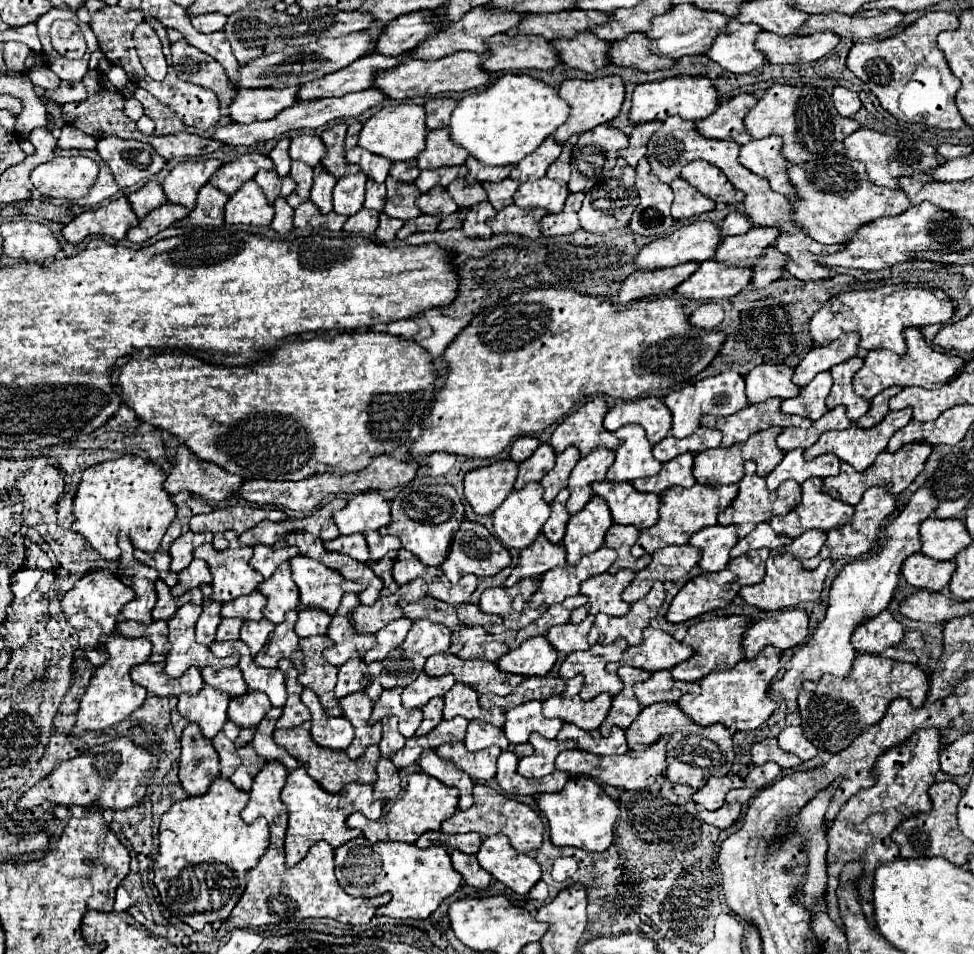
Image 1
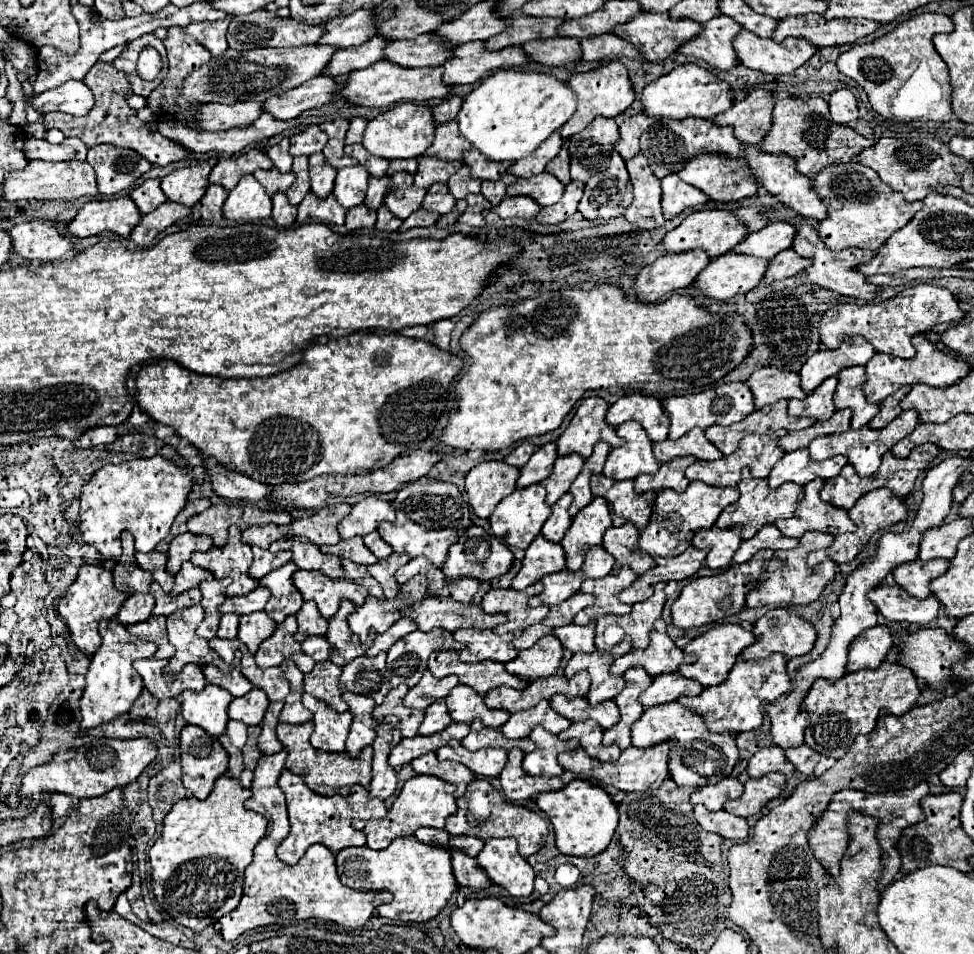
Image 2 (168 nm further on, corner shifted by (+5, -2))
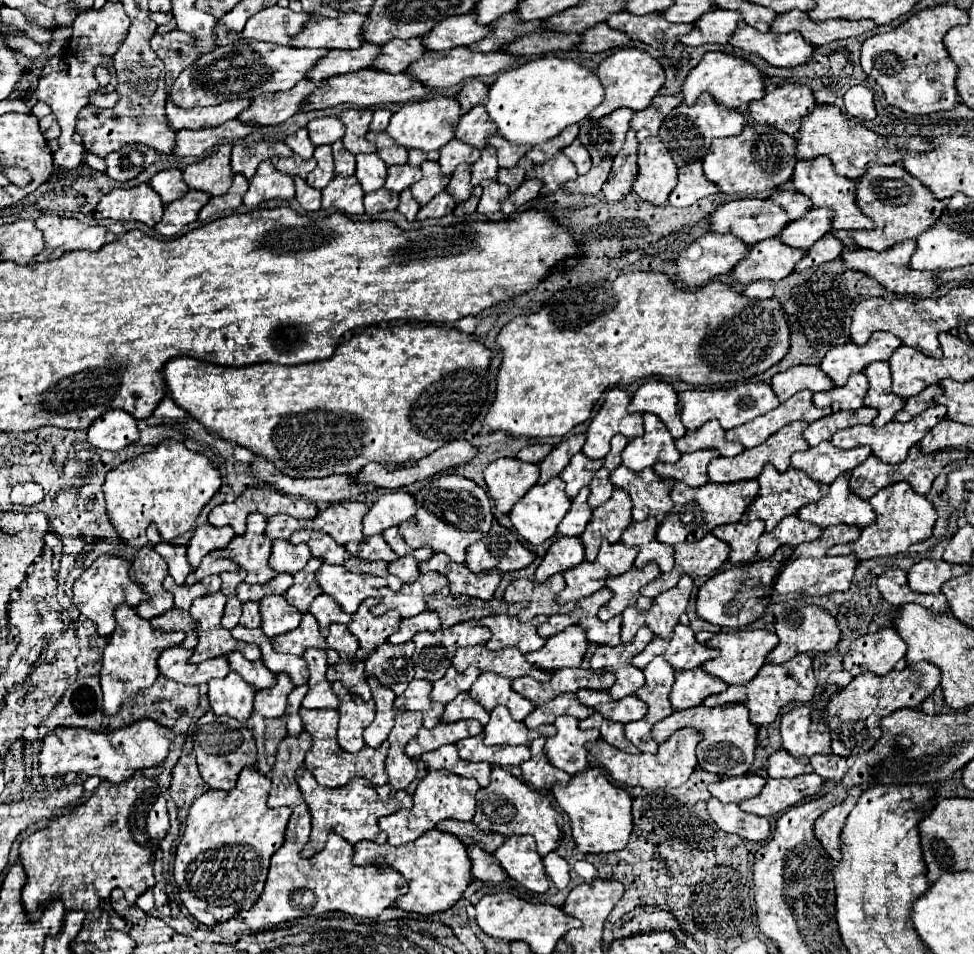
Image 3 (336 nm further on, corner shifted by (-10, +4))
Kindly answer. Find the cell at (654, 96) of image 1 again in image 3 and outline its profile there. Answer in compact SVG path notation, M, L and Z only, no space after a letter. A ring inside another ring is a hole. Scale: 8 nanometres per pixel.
M712 51L712 53L706 53L702 61L688 73L688 77L680 87L680 95L686 105L694 105L700 93L706 93L706 91L714 97L718 105L726 109L738 109L748 101L764 97L764 79L762 79L762 73L752 63L734 55Z

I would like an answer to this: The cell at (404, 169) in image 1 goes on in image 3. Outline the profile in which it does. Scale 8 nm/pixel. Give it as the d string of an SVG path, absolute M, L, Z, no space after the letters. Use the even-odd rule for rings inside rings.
M412 149L412 151L410 151L410 157L408 157L408 165L420 167L422 161L438 161L438 151L426 153L426 151L416 151L416 149Z

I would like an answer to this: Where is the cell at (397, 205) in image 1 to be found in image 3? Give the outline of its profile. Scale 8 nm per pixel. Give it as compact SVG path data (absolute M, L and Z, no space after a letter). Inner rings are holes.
M424 161L420 165L420 169L422 169L422 179L416 181L414 185L410 185L410 191L412 191L412 197L420 205L426 205L434 195L438 195L440 191L446 189L450 175L442 175L438 163L432 163L432 161Z

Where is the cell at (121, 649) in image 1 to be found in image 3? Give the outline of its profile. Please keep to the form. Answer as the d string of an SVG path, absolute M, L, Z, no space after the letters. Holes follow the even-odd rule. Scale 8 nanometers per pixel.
M120 605L116 609L116 621L118 627L116 631L110 635L110 641L104 649L102 655L102 671L100 671L100 685L102 685L102 693L104 693L104 715L116 715L118 709L128 701L134 699L140 691L148 689L154 685L156 677L160 675L156 659L158 655L168 649L168 647L176 647L184 641L184 633L160 633L156 629L152 629L152 625L138 617L134 607L128 605Z

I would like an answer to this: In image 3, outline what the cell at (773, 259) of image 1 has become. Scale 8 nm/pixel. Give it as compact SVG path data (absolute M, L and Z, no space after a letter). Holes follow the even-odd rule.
M824 235L822 239L818 239L808 251L806 255L800 259L800 263L796 265L796 271L804 271L808 267L814 267L814 265L820 265L820 263L826 263L826 261L832 261L836 259L840 253L842 253L844 245L832 237L832 235Z

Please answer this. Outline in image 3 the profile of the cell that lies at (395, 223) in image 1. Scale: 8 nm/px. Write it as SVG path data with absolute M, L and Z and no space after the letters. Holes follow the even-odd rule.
M408 189L404 193L400 193L400 205L398 205L398 211L408 219L408 221L414 221L416 219L416 213L418 213L420 205L412 199L412 195L408 193Z

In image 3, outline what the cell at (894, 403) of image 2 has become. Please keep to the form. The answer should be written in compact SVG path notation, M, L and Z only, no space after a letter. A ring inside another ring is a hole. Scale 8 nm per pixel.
M928 385L928 387L926 387L924 391L920 391L918 395L908 397L904 409L894 415L894 421L910 421L912 417L920 415L924 409L928 409L930 405L934 405L932 397L936 397L936 395L940 395L940 393L942 393L942 391L940 391L938 385Z

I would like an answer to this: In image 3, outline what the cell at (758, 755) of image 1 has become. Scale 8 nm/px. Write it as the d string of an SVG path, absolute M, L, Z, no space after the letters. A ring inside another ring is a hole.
M780 749L768 757L768 777L798 777L812 771L814 769L808 757L792 757L786 749Z

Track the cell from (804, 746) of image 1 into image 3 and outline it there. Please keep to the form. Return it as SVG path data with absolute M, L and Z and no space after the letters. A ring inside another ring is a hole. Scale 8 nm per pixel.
M812 755L810 757L810 765L814 767L814 771L822 777L822 779L832 779L832 781L840 781L842 775L848 771L846 767L846 759L840 755Z

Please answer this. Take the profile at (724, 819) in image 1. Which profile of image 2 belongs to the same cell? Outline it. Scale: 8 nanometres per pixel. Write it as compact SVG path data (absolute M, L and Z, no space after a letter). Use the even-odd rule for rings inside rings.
M697 805L695 807L695 817L697 817L697 823L709 831L709 833L717 833L725 839L737 839L737 841L743 841L749 837L749 825L743 817L735 817L727 811L707 811L705 807Z

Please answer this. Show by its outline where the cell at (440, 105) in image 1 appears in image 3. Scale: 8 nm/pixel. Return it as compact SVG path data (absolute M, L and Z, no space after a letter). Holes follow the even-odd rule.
M468 81L462 91L458 93L458 103L462 107L462 113L468 113L472 107L480 105L486 101L486 93L488 93L488 85L484 85L482 81Z

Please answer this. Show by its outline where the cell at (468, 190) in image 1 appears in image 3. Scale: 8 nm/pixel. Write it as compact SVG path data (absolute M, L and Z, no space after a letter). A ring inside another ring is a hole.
M486 147L482 151L480 161L472 165L472 185L480 185L484 179L496 179L498 173L498 163L496 163L496 151Z

